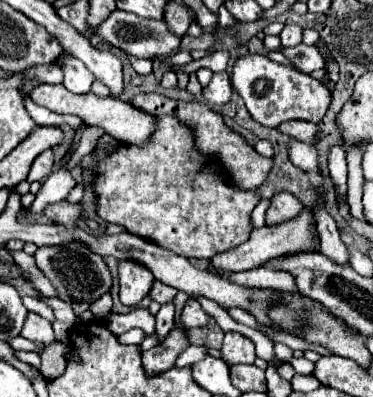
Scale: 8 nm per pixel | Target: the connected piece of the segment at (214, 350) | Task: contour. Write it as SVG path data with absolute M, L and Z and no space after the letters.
M208 315L208 325L190 329L192 345L208 345L210 355L216 355L216 357L220 357L220 343L223 342L223 338L224 331L220 329L220 325L212 315Z

